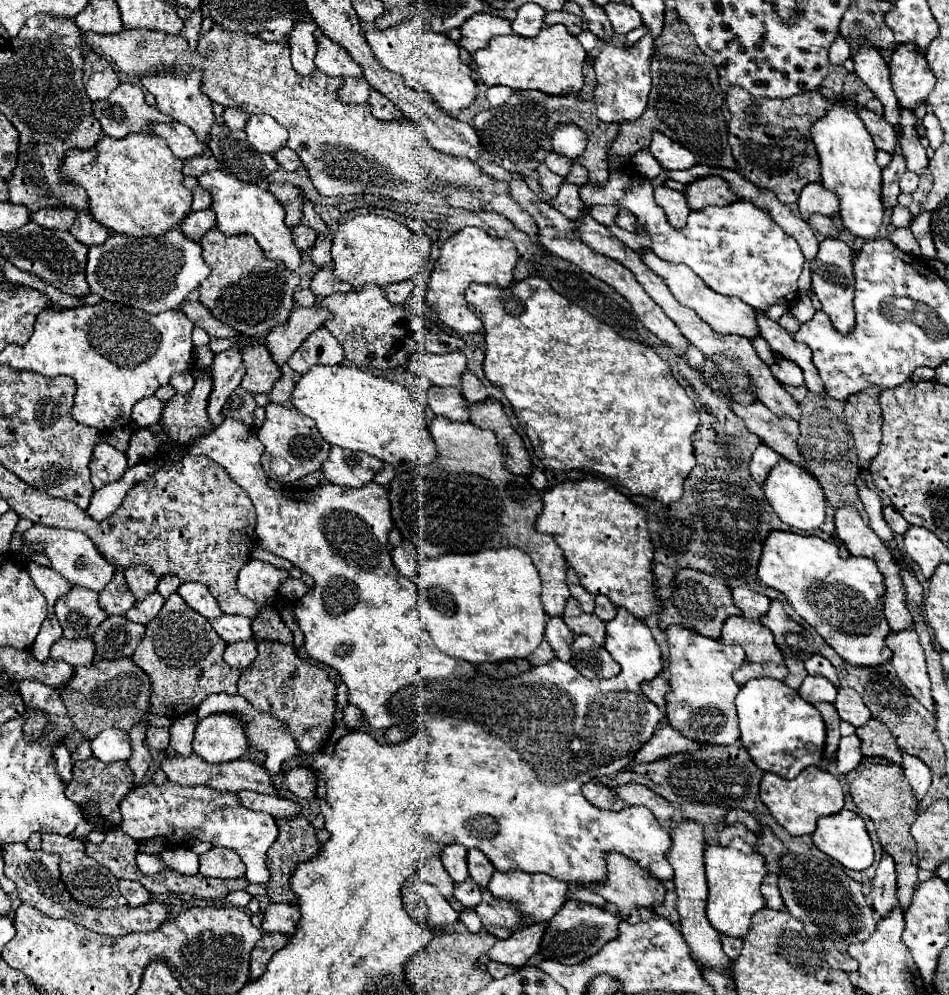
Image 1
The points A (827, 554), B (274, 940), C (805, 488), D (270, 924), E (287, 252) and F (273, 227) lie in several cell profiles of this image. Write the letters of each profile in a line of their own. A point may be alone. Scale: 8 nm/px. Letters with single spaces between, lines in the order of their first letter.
A
B
C
D
E F

